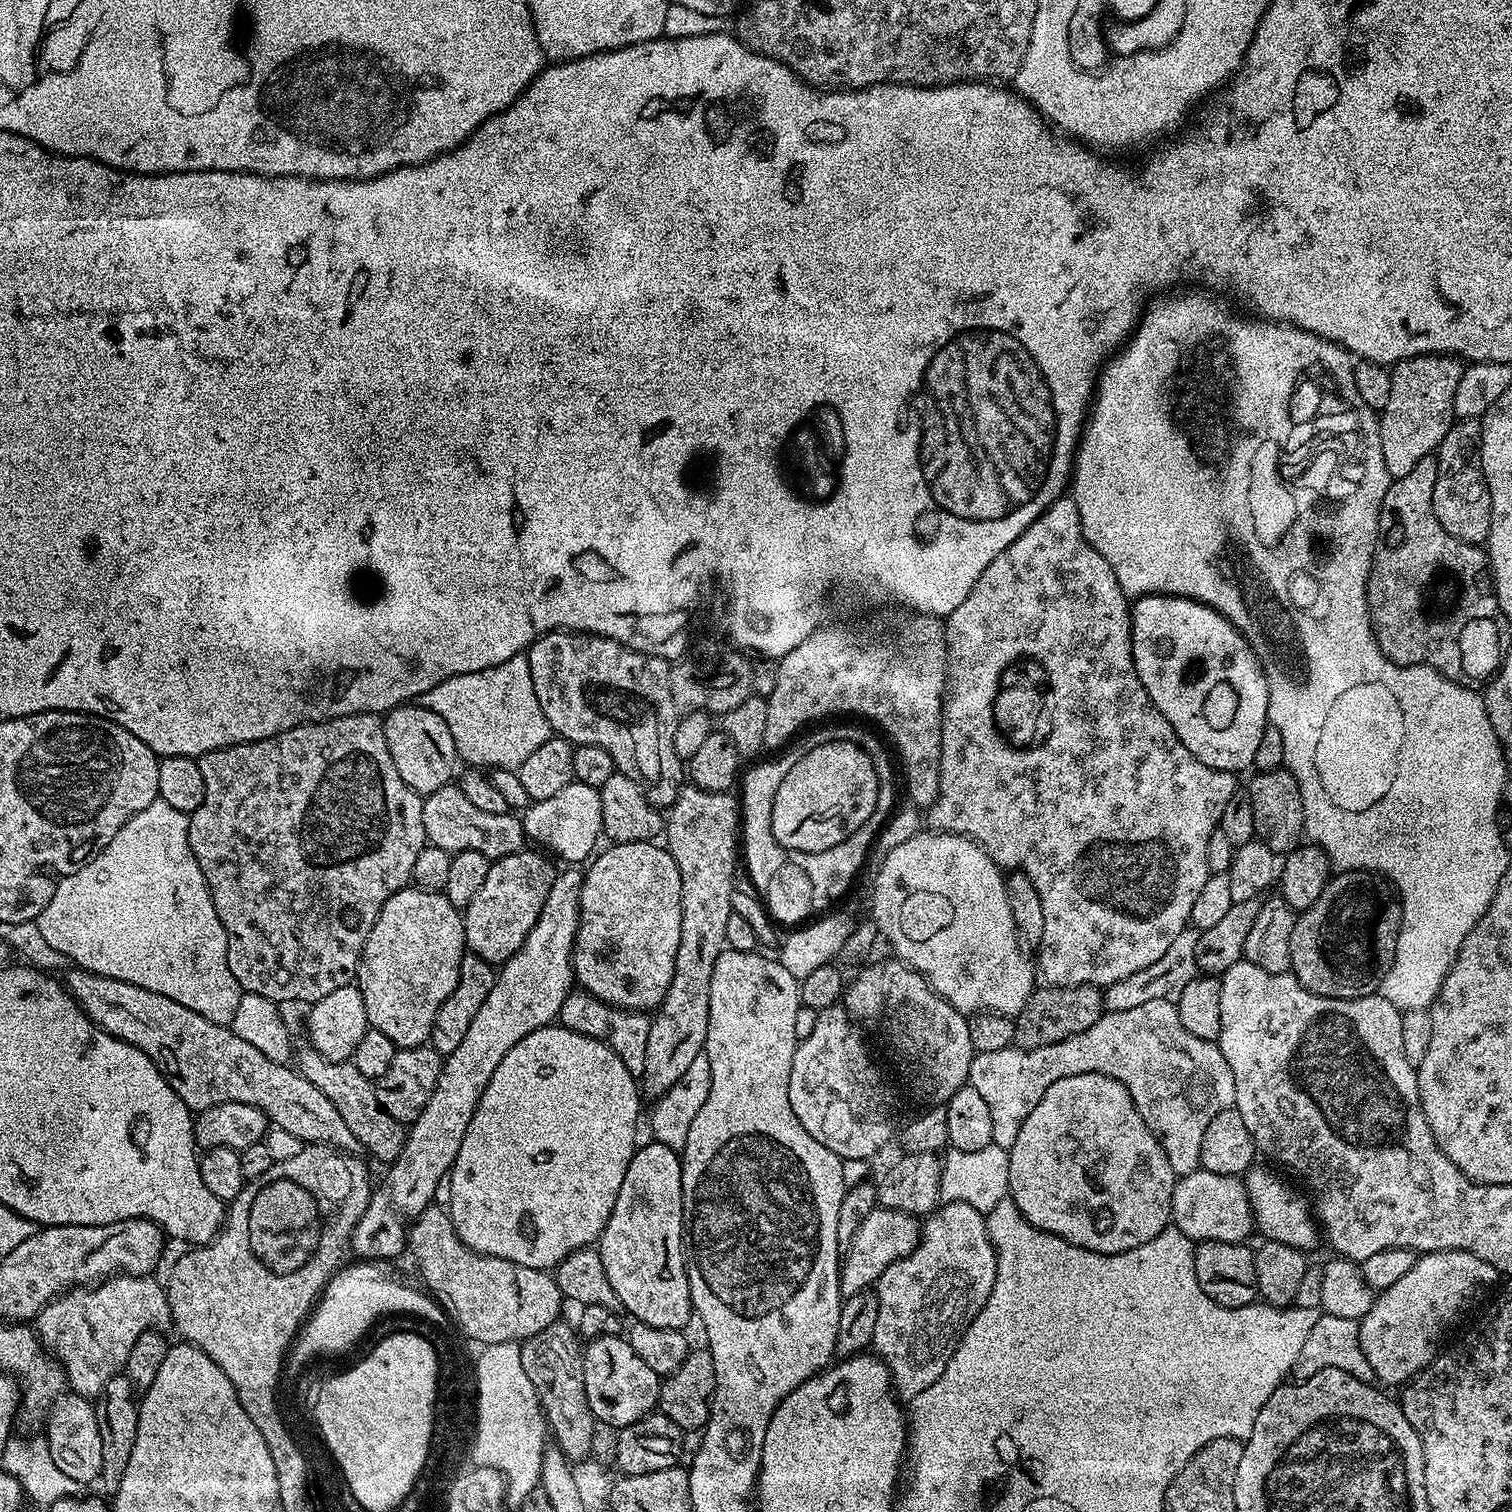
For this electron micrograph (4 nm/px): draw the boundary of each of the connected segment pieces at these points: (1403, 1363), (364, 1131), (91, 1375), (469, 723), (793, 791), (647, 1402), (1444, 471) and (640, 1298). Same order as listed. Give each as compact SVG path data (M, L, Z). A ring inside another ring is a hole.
M1457 1248L1417 1255L1414 1266L1410 1266L1410 1270L1402 1278L1398 1278L1394 1286L1383 1289L1373 1299L1370 1310L1358 1322L1362 1354L1366 1354L1366 1362L1370 1362L1376 1380L1381 1385L1403 1386L1413 1376L1419 1374L1431 1360L1436 1359L1438 1349L1441 1347L1440 1339L1443 1338L1444 1331L1459 1318L1460 1311L1467 1304L1474 1303L1496 1279L1498 1279L1497 1270L1494 1266L1490 1266L1490 1262Z
M304 1046L304 1049L297 1051L294 1056L294 1064L300 1075L304 1076L330 1102L334 1102L334 1110L342 1114L342 1122L350 1126L350 1134L358 1138L361 1149L366 1153L369 1152L376 1160L381 1160L384 1166L391 1165L402 1154L404 1149L404 1138L406 1135L405 1125L400 1124L382 1106L376 1097L376 1086L373 1081L367 1080L362 1074L358 1074L356 1067L350 1062L339 1064L333 1060L328 1060L322 1054L318 1054L310 1046Z
M152 1274L109 1276L95 1286L81 1286L57 1296L38 1313L34 1327L40 1342L63 1368L67 1387L75 1395L99 1396L106 1382L124 1372L126 1358L140 1334L172 1324L165 1285L156 1278Z
M524 654L474 674L446 678L446 682L438 682L434 690L418 697L418 702L424 708L437 712L442 722L450 726L457 753L476 752L477 758L488 759L492 768L519 770L522 762L526 762L526 758L530 758L530 754L534 754L534 750L553 735L552 727L546 722L546 714L542 714L542 706L538 706L538 694L534 694L534 681L530 678L530 666Z
M839 738L814 746L779 784L773 806L774 838L792 854L825 852L850 838L874 814L880 799L880 779L864 748Z
M623 1335L603 1336L597 1340L587 1341L584 1348L584 1377L586 1378L586 1398L590 1402L590 1410L601 1425L609 1424L612 1430L619 1430L638 1422L649 1415L657 1407L660 1399L662 1378L634 1354L634 1346L630 1346Z
M1457 419L1452 429L1442 438L1436 457L1436 481L1434 482L1434 514L1454 538L1467 544L1483 545L1490 534L1490 490L1486 486L1484 472L1480 469L1482 458L1482 430L1480 420Z
M655 1142L641 1143L637 1147L635 1154L630 1158L630 1166L626 1166L626 1174L622 1178L622 1190L618 1190L618 1202L614 1202L614 1210L606 1222L598 1241L598 1251L602 1258L602 1266L606 1270L606 1278L610 1278L610 1286L614 1286L616 1303L625 1313L632 1315L633 1321L659 1328L687 1329L688 1319L693 1319L694 1309L690 1298L690 1286L688 1285L688 1265L686 1263L686 1229L684 1227L684 1195L682 1194L682 1166L681 1157L677 1149L658 1144Z

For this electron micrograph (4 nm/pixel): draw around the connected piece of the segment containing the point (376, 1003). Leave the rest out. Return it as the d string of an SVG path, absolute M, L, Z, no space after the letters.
M409 886L402 889L401 892L393 894L393 896L382 906L382 910L378 914L378 918L374 922L370 934L366 938L358 965L358 987L362 994L362 1002L366 1006L366 1018L368 1019L369 1025L374 1030L382 1030L382 1034L386 1034L386 1038L390 1038L390 1042L394 1042L397 1049L418 1048L427 1045L432 1039L434 1018L438 1014L442 1002L446 1002L446 998L450 998L454 986L458 986L458 970L462 966L462 958L465 955L464 918L461 909L453 906L453 904L444 897L443 892L427 892L426 890L422 890L415 886Z

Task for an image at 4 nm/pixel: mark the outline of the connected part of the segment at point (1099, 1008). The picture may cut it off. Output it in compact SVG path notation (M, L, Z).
M1079 984L1069 988L1037 987L1026 1006L1014 1017L1015 1047L1041 1048L1054 1046L1054 1042L1066 1042L1066 1038L1074 1038L1074 1034L1090 1030L1090 1026L1094 1026L1094 1022L1098 1022L1105 1011L1103 991L1092 984Z

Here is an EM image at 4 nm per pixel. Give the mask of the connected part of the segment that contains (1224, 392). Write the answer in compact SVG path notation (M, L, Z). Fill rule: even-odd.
M1176 292L1173 296L1162 297L1152 309L1150 308L1139 317L1138 323L1127 343L1103 365L1098 376L1098 383L1094 389L1094 403L1091 405L1090 415L1087 417L1082 429L1070 477L1070 495L1078 506L1078 514L1082 522L1082 534L1086 538L1086 542L1090 542L1090 546L1094 546L1094 550L1098 550L1098 554L1102 554L1102 558L1106 558L1106 562L1110 562L1110 570L1114 570L1114 578L1118 578L1118 586L1122 586L1125 596L1129 598L1159 595L1181 596L1187 600L1196 600L1200 604L1210 606L1218 614L1222 614L1244 635L1246 642L1254 650L1254 654L1266 674L1268 722L1274 730L1278 730L1278 734L1282 734L1283 767L1287 768L1290 774L1294 774L1294 778L1300 787L1305 837L1311 843L1320 845L1320 849L1327 854L1329 865L1333 869L1340 872L1379 874L1384 877L1385 881L1390 882L1391 887L1399 895L1400 933L1398 934L1398 946L1394 950L1394 962L1390 962L1390 970L1386 970L1386 978L1380 984L1379 995L1384 996L1386 1002L1390 1002L1395 1008L1400 1009L1401 1013L1410 1010L1431 1009L1446 974L1460 954L1462 942L1466 942L1470 930L1474 930L1476 923L1486 914L1494 894L1500 889L1502 874L1506 874L1506 870L1510 866L1510 860L1508 860L1510 846L1504 840L1502 819L1500 820L1502 797L1506 782L1510 778L1510 766L1504 761L1504 751L1498 742L1498 734L1494 734L1494 726L1490 726L1490 718L1486 714L1483 695L1477 689L1464 688L1460 684L1454 683L1450 678L1446 678L1438 670L1427 668L1425 664L1395 664L1390 658L1386 658L1386 654L1382 654L1382 650L1376 641L1376 635L1372 633L1372 619L1368 616L1368 571L1372 568L1372 555L1376 553L1376 538L1380 534L1380 507L1386 498L1386 490L1390 483L1386 462L1382 458L1380 422L1377 413L1368 408L1366 402L1362 402L1362 394L1358 394L1358 388L1354 382L1354 370L1356 369L1354 357L1340 344L1335 344L1329 340L1324 340L1321 336L1315 336L1306 330L1296 328L1291 322L1269 322L1263 318L1247 320L1244 316L1231 316L1231 306L1222 297L1211 296L1208 292ZM1296 632L1298 632L1298 642L1302 642L1306 648L1296 648Z

